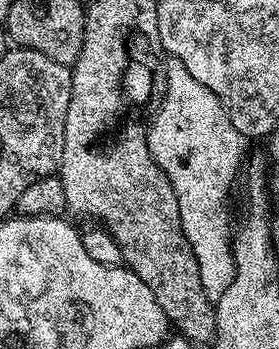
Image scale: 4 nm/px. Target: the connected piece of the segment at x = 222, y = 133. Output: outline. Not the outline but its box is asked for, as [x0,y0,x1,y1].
[148,60,249,303]

